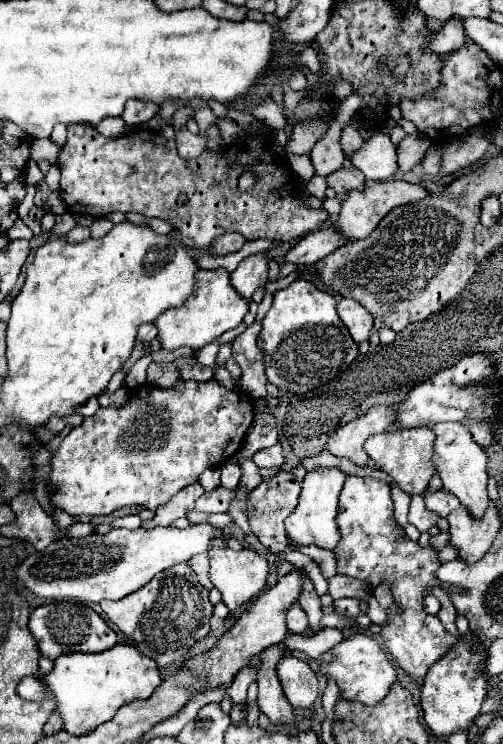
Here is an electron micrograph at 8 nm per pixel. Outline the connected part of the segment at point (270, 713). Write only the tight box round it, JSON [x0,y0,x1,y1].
[259,643,293,723]

